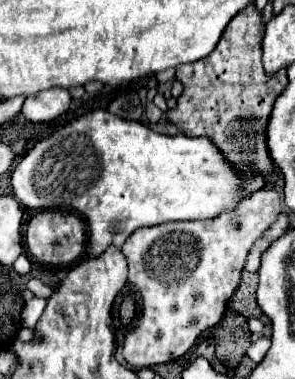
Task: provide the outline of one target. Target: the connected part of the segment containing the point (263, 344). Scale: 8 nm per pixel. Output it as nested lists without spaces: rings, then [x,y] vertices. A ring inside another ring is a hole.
[[[259,337],[259,339],[253,341],[251,347],[247,349],[247,357],[249,357],[253,363],[261,363],[263,357],[265,357],[265,353],[267,353],[267,349],[269,349],[269,345],[271,345],[271,341],[269,341],[267,337]]]

